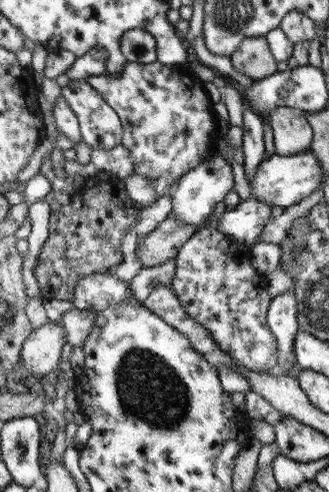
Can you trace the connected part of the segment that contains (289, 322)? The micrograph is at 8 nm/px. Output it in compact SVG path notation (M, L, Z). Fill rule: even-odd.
M293 288L272 297L267 320L272 333L277 339L277 370L280 372L295 366L295 337L299 330L297 320L297 299Z

